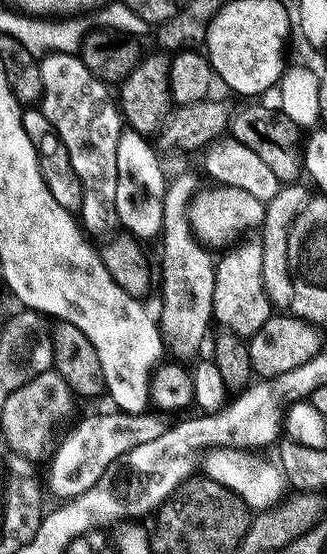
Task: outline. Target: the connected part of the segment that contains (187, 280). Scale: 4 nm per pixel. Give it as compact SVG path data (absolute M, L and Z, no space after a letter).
M188 173L170 180L164 193L164 215L161 228L163 237L163 304L157 310L159 333L163 336L163 345L171 351L176 360L194 360L203 347L203 338L207 335L207 326L213 323L213 281L215 280L215 263L212 252L192 234L188 220L188 204L196 192L194 174Z

